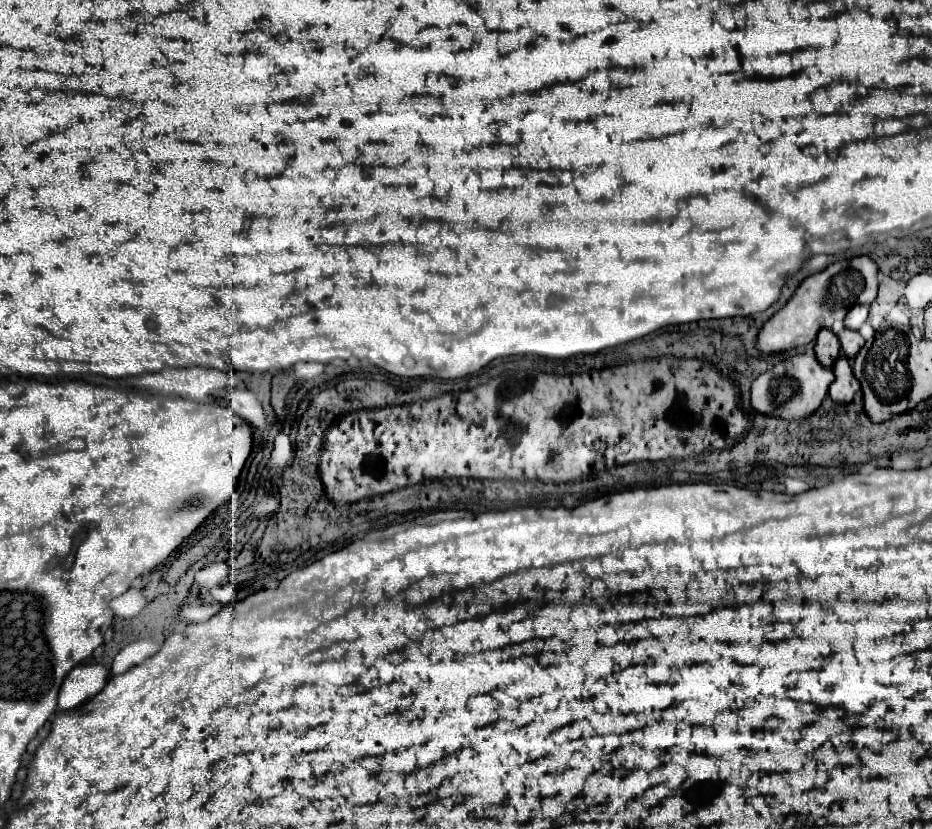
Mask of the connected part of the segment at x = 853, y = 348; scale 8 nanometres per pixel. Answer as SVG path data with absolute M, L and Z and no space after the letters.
M842 328L842 330L838 332L838 340L840 340L840 344L842 344L844 354L846 354L850 360L852 360L852 358L858 354L858 350L864 346L864 338L862 338L862 334L860 334L858 330Z

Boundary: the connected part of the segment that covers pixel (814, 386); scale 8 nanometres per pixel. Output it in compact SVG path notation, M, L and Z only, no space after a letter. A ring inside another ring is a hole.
M796 354L784 362L778 362L772 370L766 370L752 382L752 408L760 414L778 416L786 420L810 416L824 400L828 386L834 380L834 372L824 368L812 354ZM792 380L792 382L776 382Z

